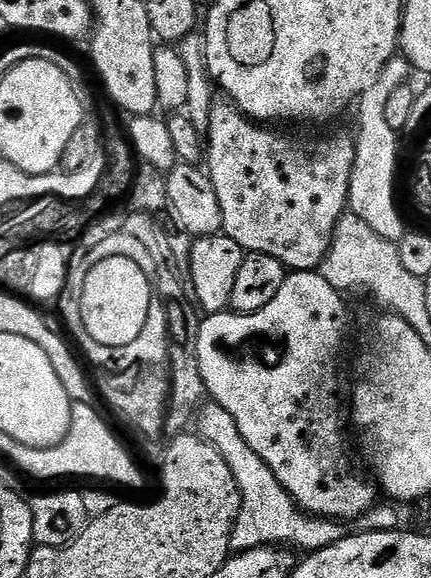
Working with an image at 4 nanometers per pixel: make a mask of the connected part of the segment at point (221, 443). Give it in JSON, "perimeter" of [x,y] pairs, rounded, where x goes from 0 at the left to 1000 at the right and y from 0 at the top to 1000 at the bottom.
{"perimeter":[[[476,697],[462,708],[459,734],[462,727],[462,754],[497,772],[515,792],[524,792],[524,806],[534,806],[534,820],[543,820],[543,834],[552,834],[557,888],[534,924],[534,950],[541,957],[624,945],[666,945],[671,950],[698,948],[698,957],[712,958],[775,945],[775,938],[798,929],[803,913],[796,905],[756,900],[749,893],[722,893],[682,870],[645,827],[636,827],[636,813],[626,813],[626,806],[617,806],[617,799],[608,799],[608,792],[599,792],[580,772],[571,772],[571,758],[552,751],[552,730],[543,730],[543,723],[534,723],[534,716],[524,716],[510,699]]]}

